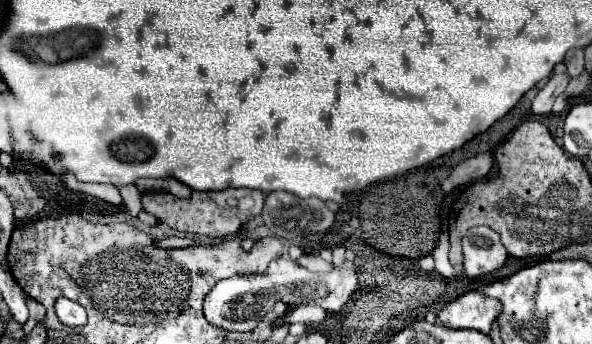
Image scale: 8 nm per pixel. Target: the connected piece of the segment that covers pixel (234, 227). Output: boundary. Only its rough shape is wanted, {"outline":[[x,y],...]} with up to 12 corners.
{"outline":[[253,189],[141,195],[143,211],[189,235],[227,237],[263,211]]}

